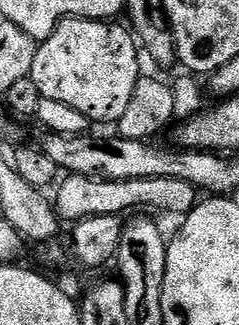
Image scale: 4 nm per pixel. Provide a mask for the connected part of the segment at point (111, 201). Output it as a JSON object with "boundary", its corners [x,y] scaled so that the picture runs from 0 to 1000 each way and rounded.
{"boundary":[[[381,542],[264,545],[268,569],[251,594],[226,603],[226,637],[255,680],[314,683],[364,665],[494,665],[548,640],[657,640],[669,652],[724,652],[741,671],[766,671],[803,649],[812,615],[787,606],[791,582],[757,569],[745,548],[644,548],[640,554],[410,554]]]}

